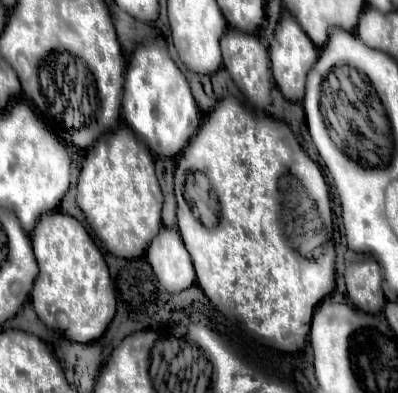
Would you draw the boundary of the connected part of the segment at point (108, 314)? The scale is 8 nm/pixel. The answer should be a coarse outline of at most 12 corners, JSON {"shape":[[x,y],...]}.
{"shape":[[59,210],[31,232],[31,302],[47,328],[97,340],[115,316],[103,254]]}

